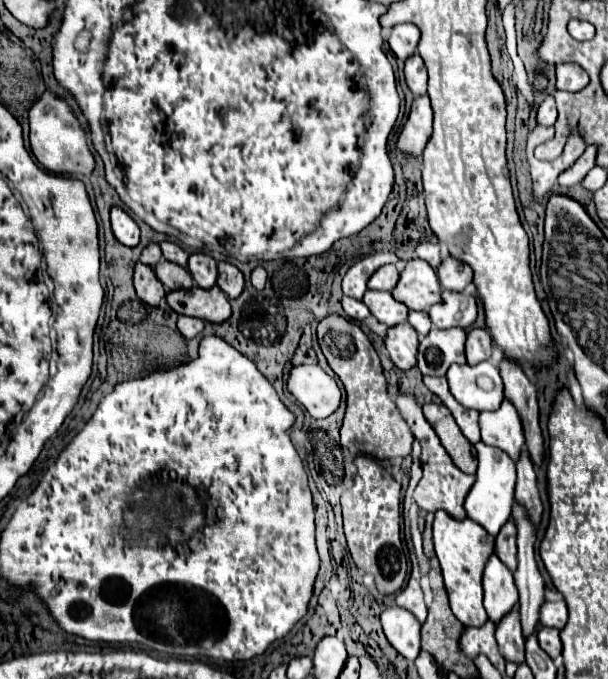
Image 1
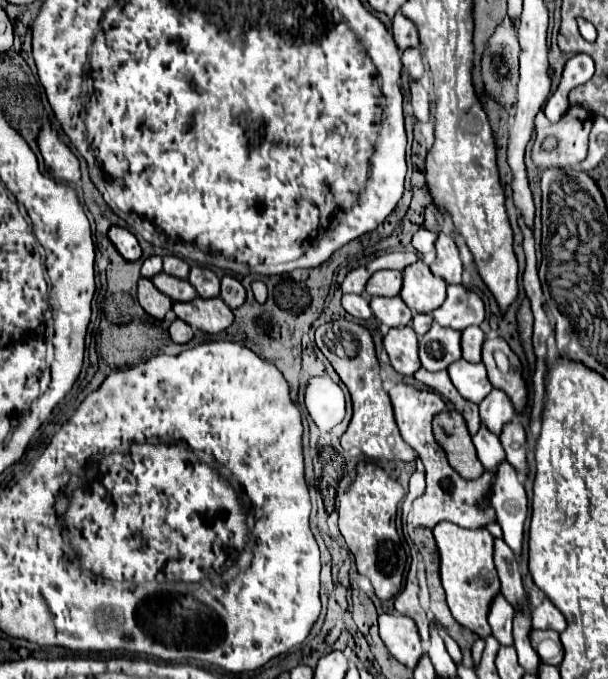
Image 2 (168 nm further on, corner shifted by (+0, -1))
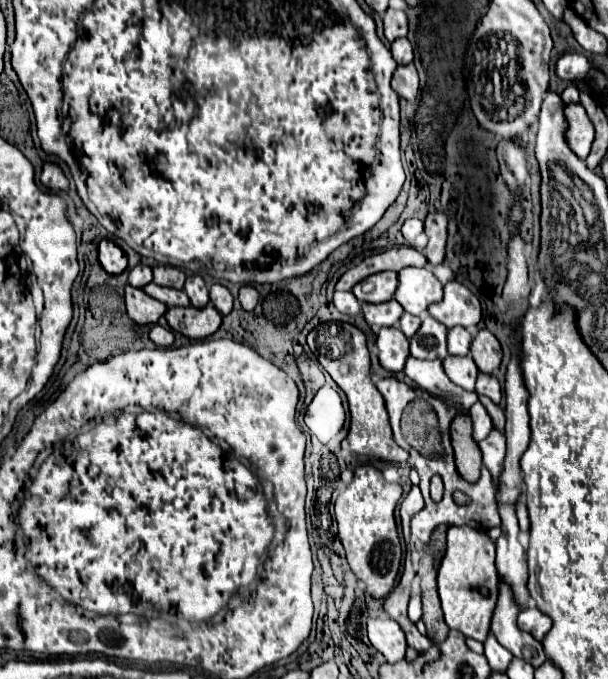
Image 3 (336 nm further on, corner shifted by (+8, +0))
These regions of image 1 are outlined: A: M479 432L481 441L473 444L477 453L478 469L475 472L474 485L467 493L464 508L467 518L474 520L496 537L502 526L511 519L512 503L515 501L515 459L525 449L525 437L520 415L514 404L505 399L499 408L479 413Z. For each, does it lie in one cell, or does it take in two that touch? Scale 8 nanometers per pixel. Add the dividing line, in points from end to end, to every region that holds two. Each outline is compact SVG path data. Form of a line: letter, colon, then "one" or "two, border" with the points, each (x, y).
A: two, border (481, 441), (499, 447), (514, 459)

